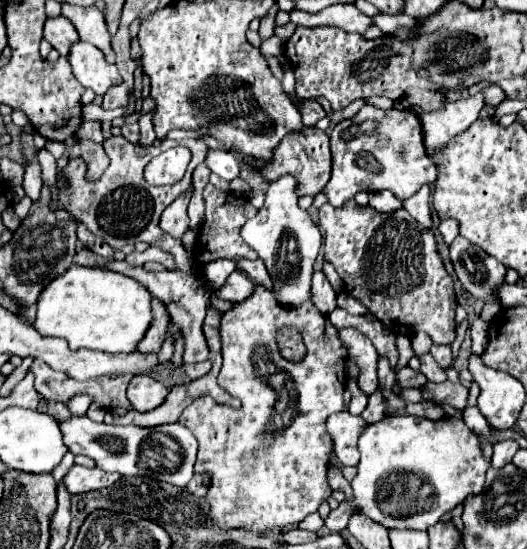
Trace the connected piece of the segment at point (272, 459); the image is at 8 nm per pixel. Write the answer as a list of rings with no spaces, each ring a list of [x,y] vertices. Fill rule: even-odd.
[[[255,286],[249,298],[235,302],[223,312],[219,336],[223,356],[219,386],[233,398],[239,398],[243,406],[233,410],[230,406],[217,404],[210,396],[203,396],[194,400],[179,418],[199,442],[195,474],[207,474],[211,478],[205,494],[209,518],[219,528],[243,528],[251,532],[297,526],[307,514],[317,512],[319,504],[333,492],[327,482],[327,464],[331,460],[333,442],[327,436],[325,420],[329,414],[347,408],[343,402],[347,350],[337,338],[337,328],[313,304],[303,304],[299,312],[287,312],[275,304],[275,298],[263,286]],[[285,326],[297,328],[303,336],[307,354],[299,362],[285,360],[279,352],[277,334]]]

